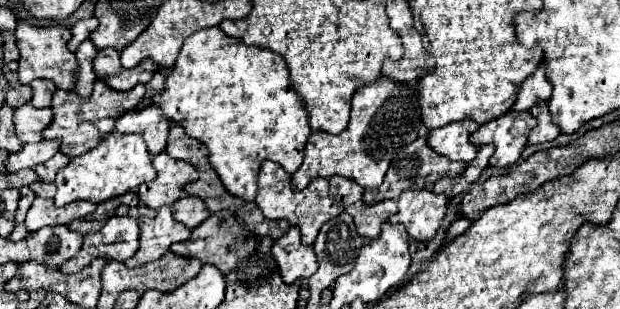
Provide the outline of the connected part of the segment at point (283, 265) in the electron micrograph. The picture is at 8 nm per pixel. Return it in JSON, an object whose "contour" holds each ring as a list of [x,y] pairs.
{"contour":[[[291,227],[283,237],[279,237],[273,243],[271,253],[285,283],[307,279],[317,271],[317,257],[313,253],[313,247],[301,243],[301,233],[297,227]]]}

